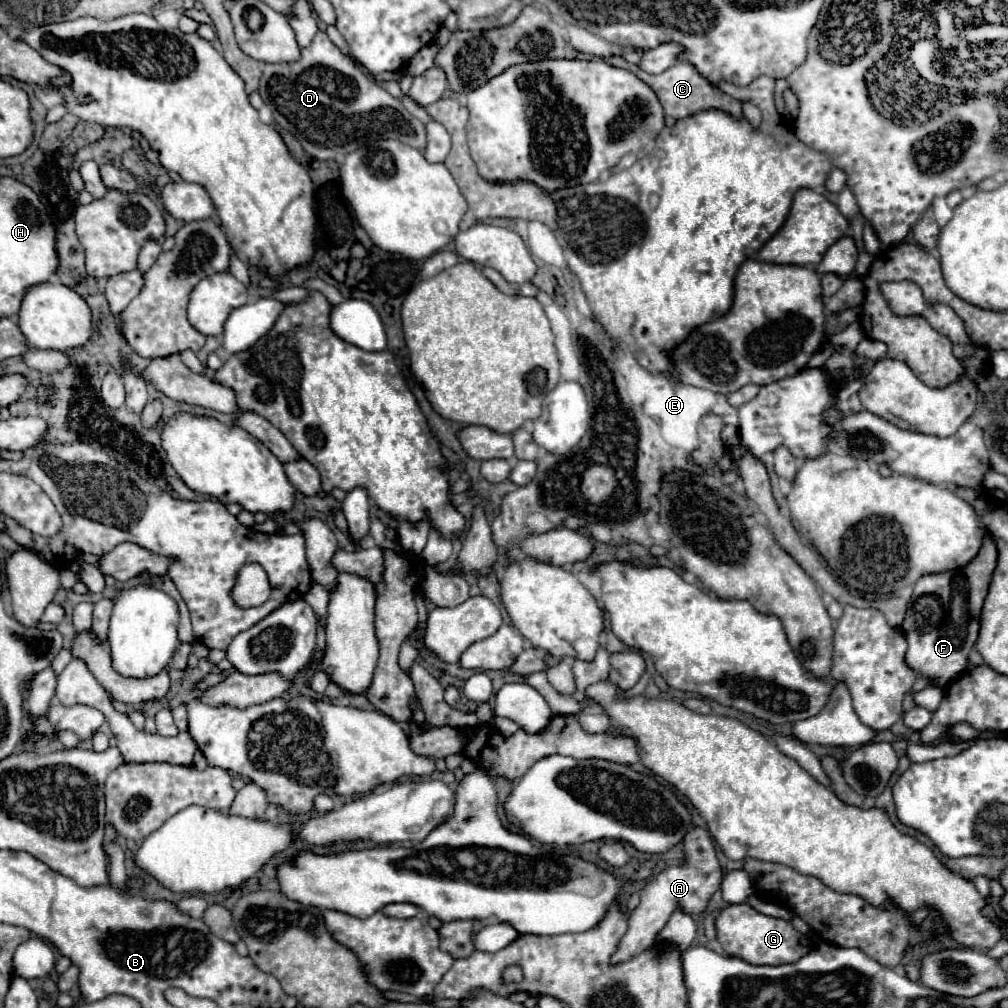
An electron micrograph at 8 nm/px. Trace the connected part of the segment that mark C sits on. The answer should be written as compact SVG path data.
M613 57L613 65L623 67L623 69L627 69L627 71L631 71L633 75L637 75L641 81L645 81L645 83L655 91L655 95L657 95L657 99L659 99L663 111L665 111L667 115L671 115L673 119L683 119L683 117L689 117L689 115L693 115L693 113L697 113L697 111L705 111L705 109L711 109L711 107L721 109L721 111L727 111L727 113L731 113L733 117L741 117L741 105L739 105L739 101L733 99L731 95L719 91L713 83L709 83L695 67L693 67L691 63L687 63L687 61L677 63L677 67L671 67L669 71L665 71L665 73L661 73L661 75L649 75L649 73L641 71L637 65L631 65L629 61L625 61L623 57L619 57L619 59Z

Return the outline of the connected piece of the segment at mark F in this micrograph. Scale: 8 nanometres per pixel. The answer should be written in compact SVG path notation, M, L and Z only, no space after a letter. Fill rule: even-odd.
M989 533L983 537L983 547L973 561L965 567L923 575L915 583L911 609L905 615L903 631L909 643L905 661L917 673L933 679L935 685L945 687L967 669L967 655L977 641L979 633L979 615L981 607L995 571L997 547Z

